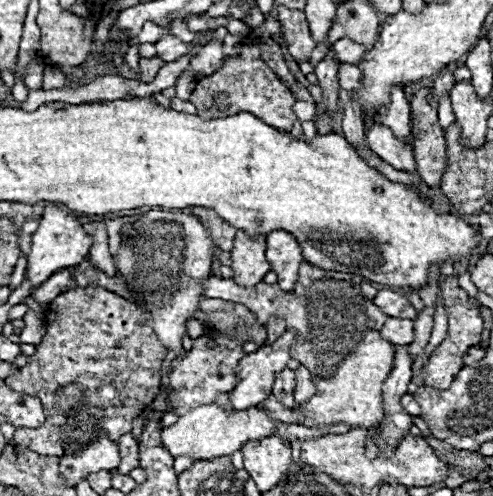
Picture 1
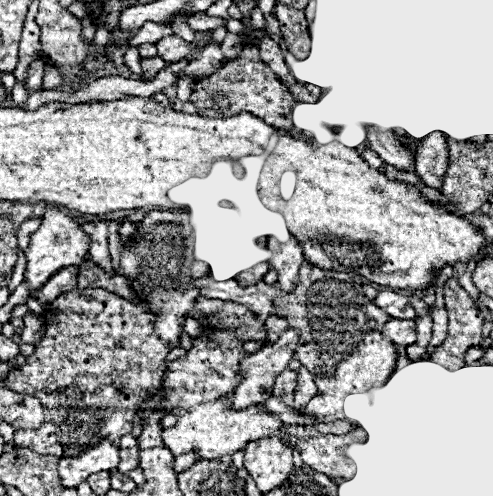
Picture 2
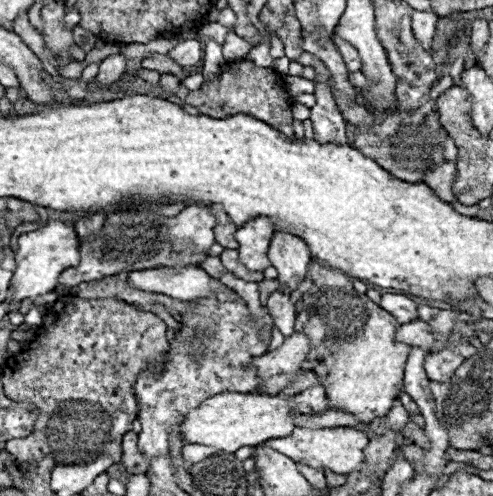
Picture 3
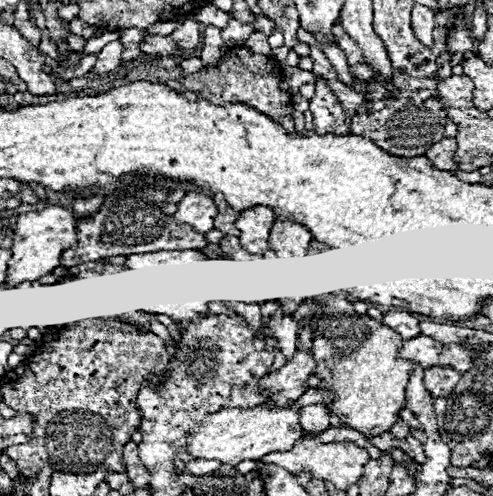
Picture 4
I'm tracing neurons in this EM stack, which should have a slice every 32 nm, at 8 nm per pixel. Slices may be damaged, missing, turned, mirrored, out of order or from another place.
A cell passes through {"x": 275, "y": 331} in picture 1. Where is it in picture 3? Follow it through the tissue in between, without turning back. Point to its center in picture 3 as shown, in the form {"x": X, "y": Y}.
{"x": 283, "y": 310}

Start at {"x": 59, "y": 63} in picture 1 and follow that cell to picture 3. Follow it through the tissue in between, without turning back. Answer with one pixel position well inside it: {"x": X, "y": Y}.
{"x": 59, "y": 38}

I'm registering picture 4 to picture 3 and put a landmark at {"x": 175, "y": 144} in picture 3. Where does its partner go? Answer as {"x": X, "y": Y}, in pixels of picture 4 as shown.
{"x": 174, "y": 131}

